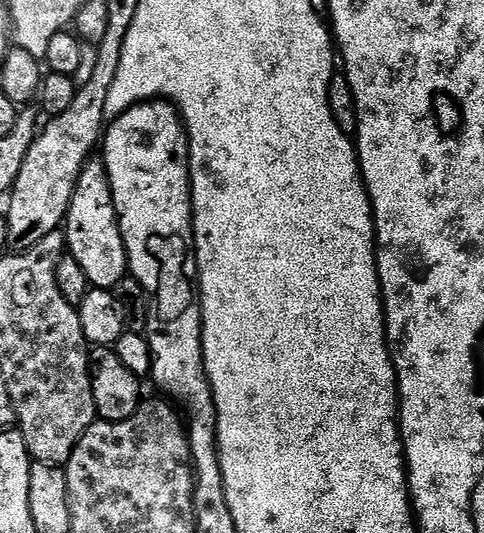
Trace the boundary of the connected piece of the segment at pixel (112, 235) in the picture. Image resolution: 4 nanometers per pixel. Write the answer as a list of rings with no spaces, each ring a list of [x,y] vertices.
[[[103,159],[87,161],[78,178],[68,214],[62,225],[67,251],[86,270],[86,278],[92,288],[115,289],[116,283],[129,275],[128,255],[120,233],[120,219],[114,206],[108,175]]]

